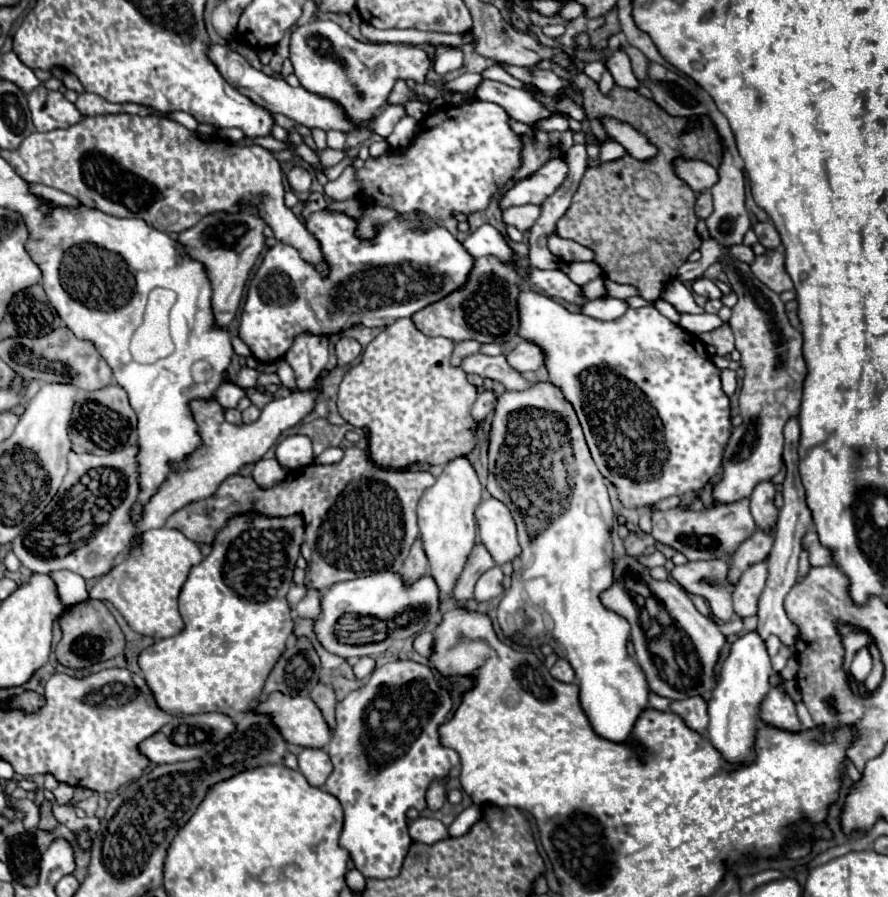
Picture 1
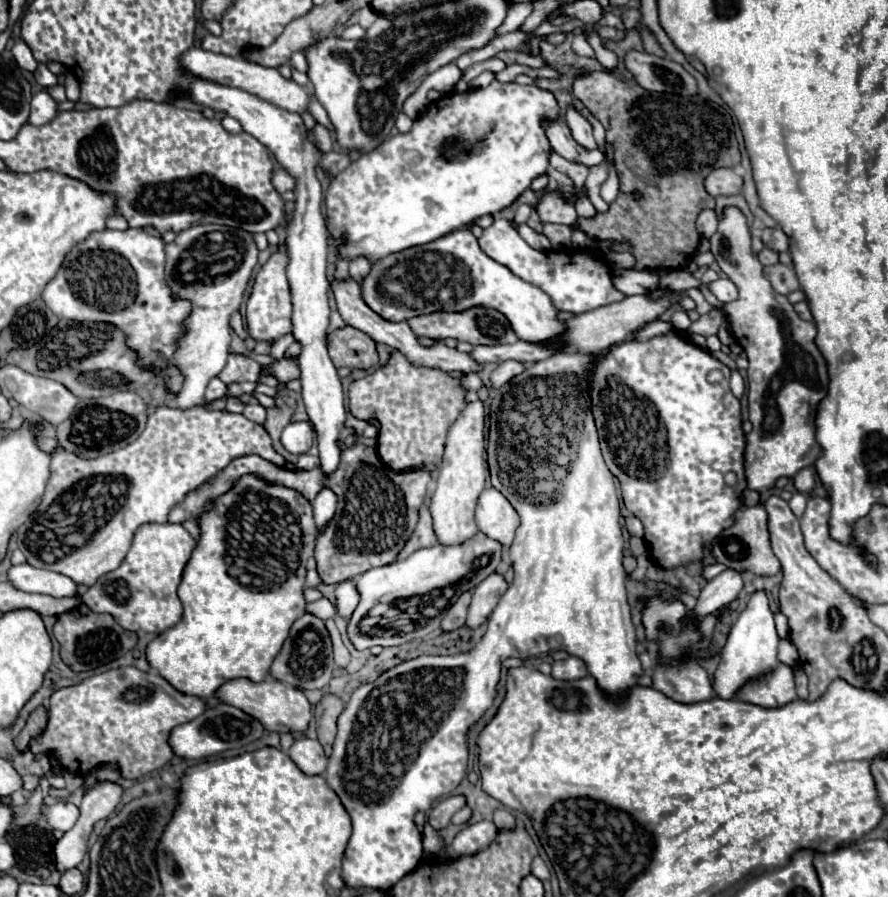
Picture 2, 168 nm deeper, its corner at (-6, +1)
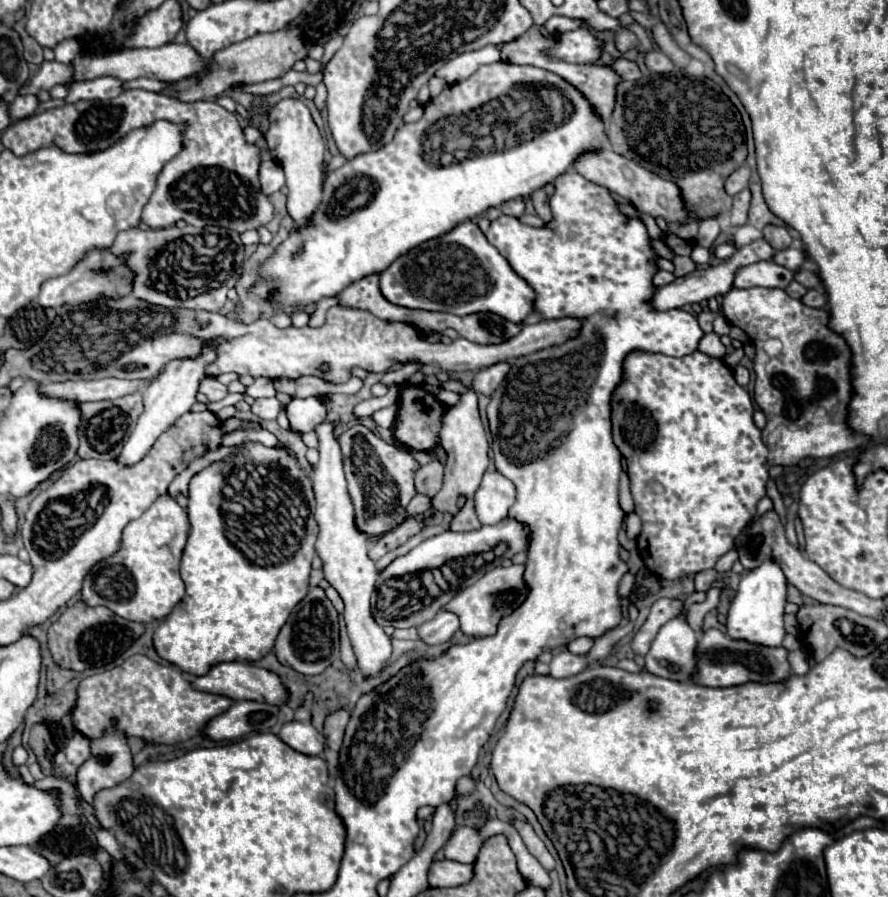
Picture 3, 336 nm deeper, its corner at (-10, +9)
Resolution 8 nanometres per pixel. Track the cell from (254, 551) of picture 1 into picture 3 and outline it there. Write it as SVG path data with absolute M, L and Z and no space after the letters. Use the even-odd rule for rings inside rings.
M244 441L236 449L236 453L230 453L226 459L210 463L208 467L198 471L190 479L190 485L188 485L186 513L188 513L190 531L188 531L186 547L182 551L182 561L180 561L180 575L182 575L182 581L186 583L186 593L184 593L182 601L170 611L170 615L160 623L160 627L154 633L154 647L156 647L158 655L162 659L178 665L186 673L202 675L202 671L206 671L206 667L212 667L214 663L220 663L220 661L222 663L224 661L258 661L266 653L270 653L274 647L274 639L276 639L278 631L282 629L282 625L286 623L290 611L298 605L298 601L302 601L306 597L306 591L308 591L310 563L312 563L312 557L316 555L314 543L318 537L318 525L314 521L314 507L316 507L316 501L314 501L314 493L312 493L312 481L310 481L308 473L300 467L296 457L292 457L284 447L266 447L258 441Z

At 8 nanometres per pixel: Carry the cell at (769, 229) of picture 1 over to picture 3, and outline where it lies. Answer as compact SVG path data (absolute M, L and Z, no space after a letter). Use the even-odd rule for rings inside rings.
M766 225L762 231L764 231L764 239L766 239L776 251L786 249L786 247L790 247L790 243L792 243L792 235L790 235L790 231L788 231L786 227Z

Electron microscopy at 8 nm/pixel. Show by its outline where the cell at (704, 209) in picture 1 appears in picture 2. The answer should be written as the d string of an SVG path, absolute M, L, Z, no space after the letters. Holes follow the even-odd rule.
M702 209L700 215L698 215L698 221L696 221L696 229L702 237L712 237L714 231L716 231L716 225L718 225L718 215L714 209Z

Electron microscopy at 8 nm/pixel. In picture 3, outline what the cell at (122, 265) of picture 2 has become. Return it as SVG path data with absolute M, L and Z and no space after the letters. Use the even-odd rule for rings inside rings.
M90 251L86 259L82 259L70 273L48 279L40 287L38 295L38 305L42 307L62 307L66 305L82 305L90 303L100 297L124 297L130 295L130 271L126 271L126 265L122 263L120 257L112 255L110 251Z

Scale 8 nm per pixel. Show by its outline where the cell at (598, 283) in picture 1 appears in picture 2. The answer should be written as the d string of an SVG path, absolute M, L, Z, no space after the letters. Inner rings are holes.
M624 269L624 271L618 271L612 277L612 283L626 297L630 297L630 295L646 295L646 293L650 293L650 291L656 289L656 285L658 285L658 273L656 271Z

